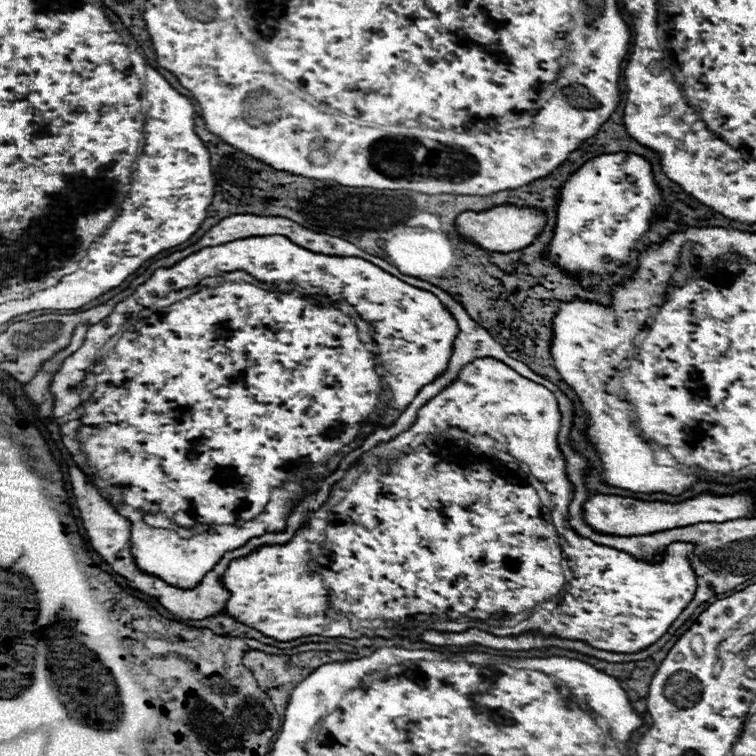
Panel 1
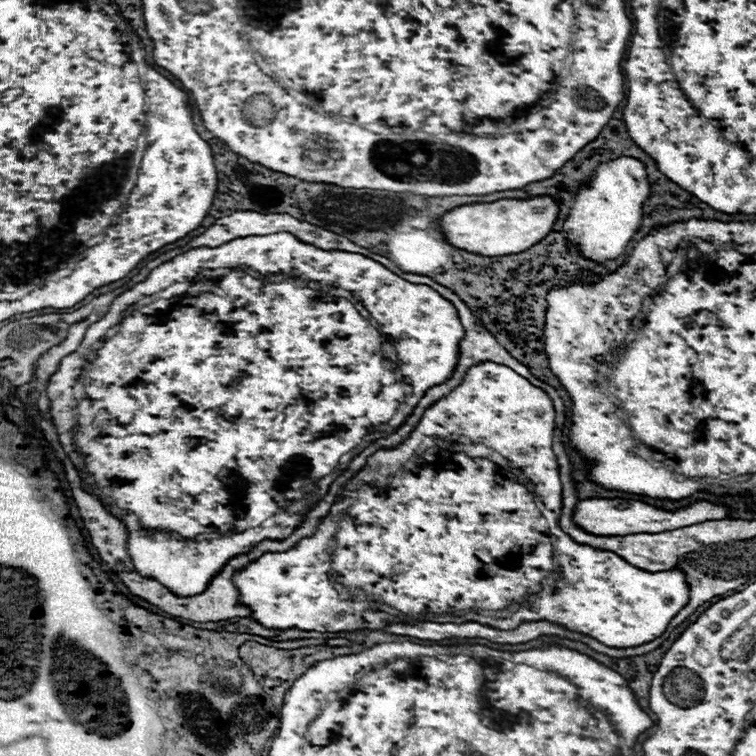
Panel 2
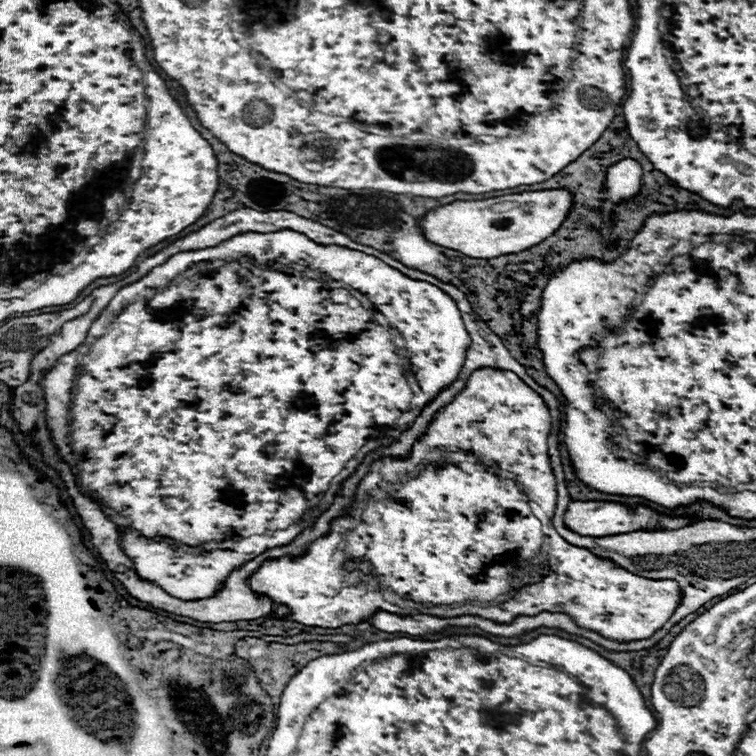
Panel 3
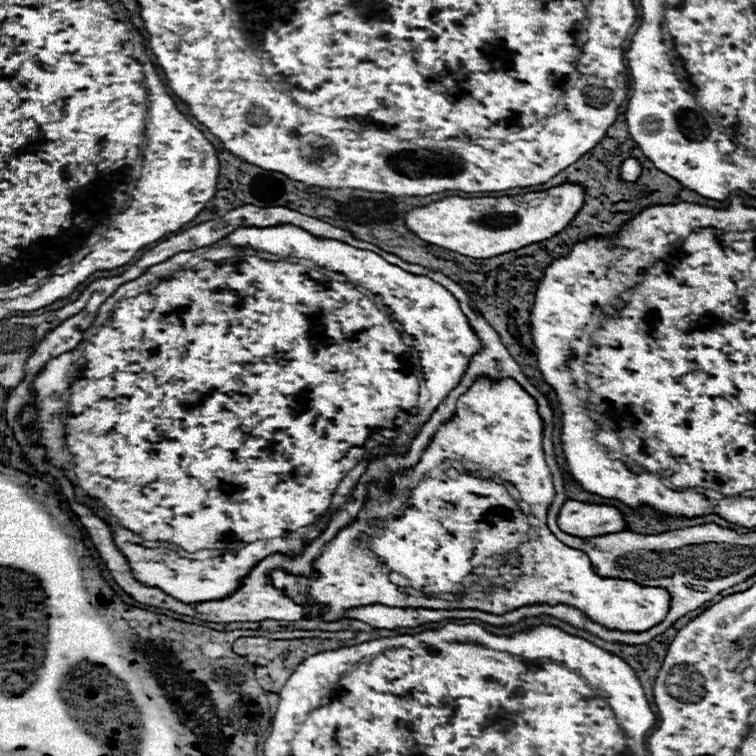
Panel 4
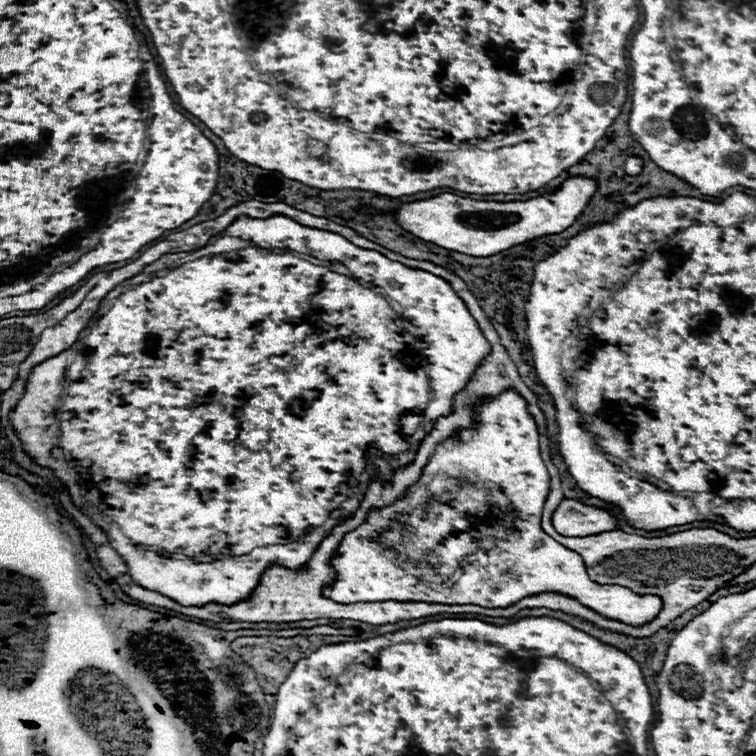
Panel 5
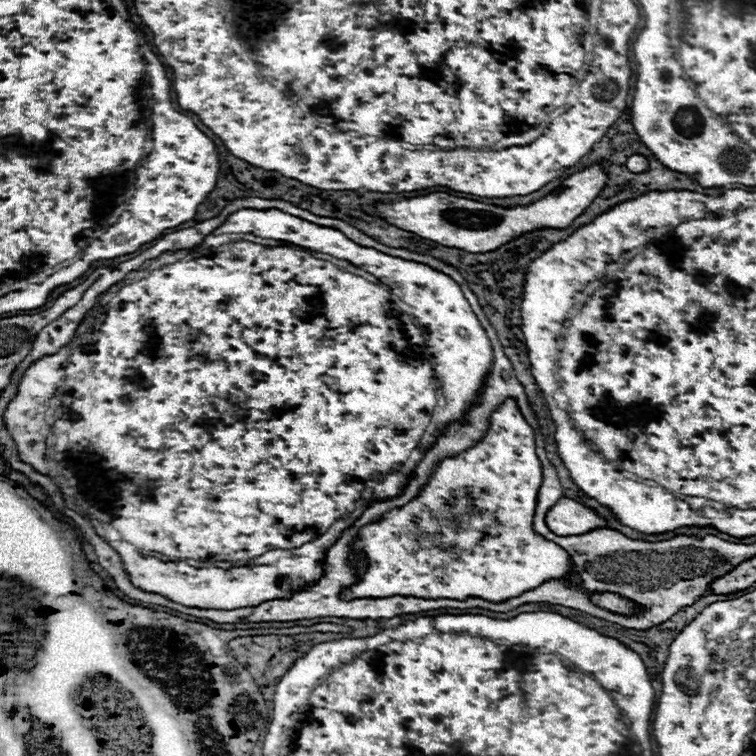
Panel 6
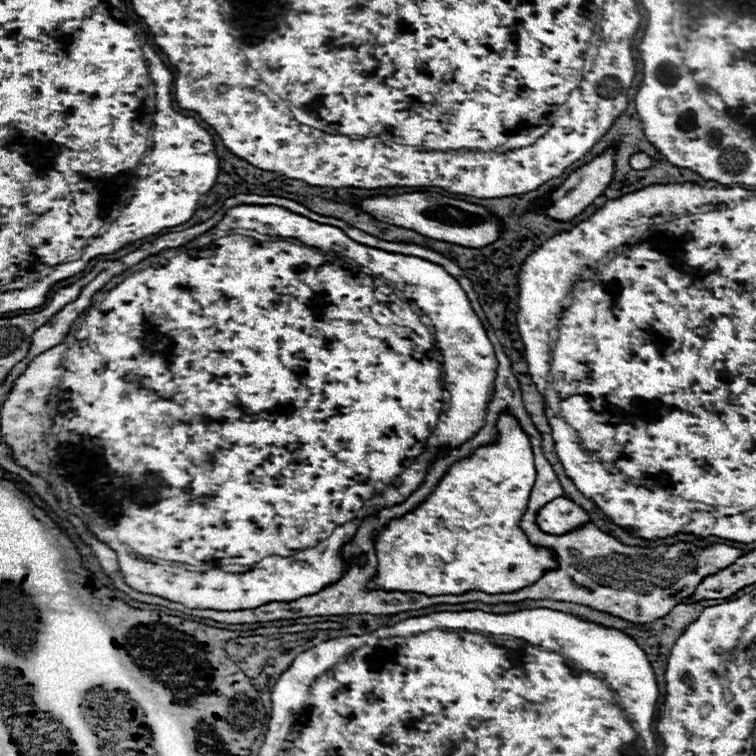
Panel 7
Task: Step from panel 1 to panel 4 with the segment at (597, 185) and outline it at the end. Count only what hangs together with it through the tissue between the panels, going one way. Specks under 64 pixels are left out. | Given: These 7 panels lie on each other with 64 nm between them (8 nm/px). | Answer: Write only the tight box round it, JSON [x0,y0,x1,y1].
[622,158,642,182]

